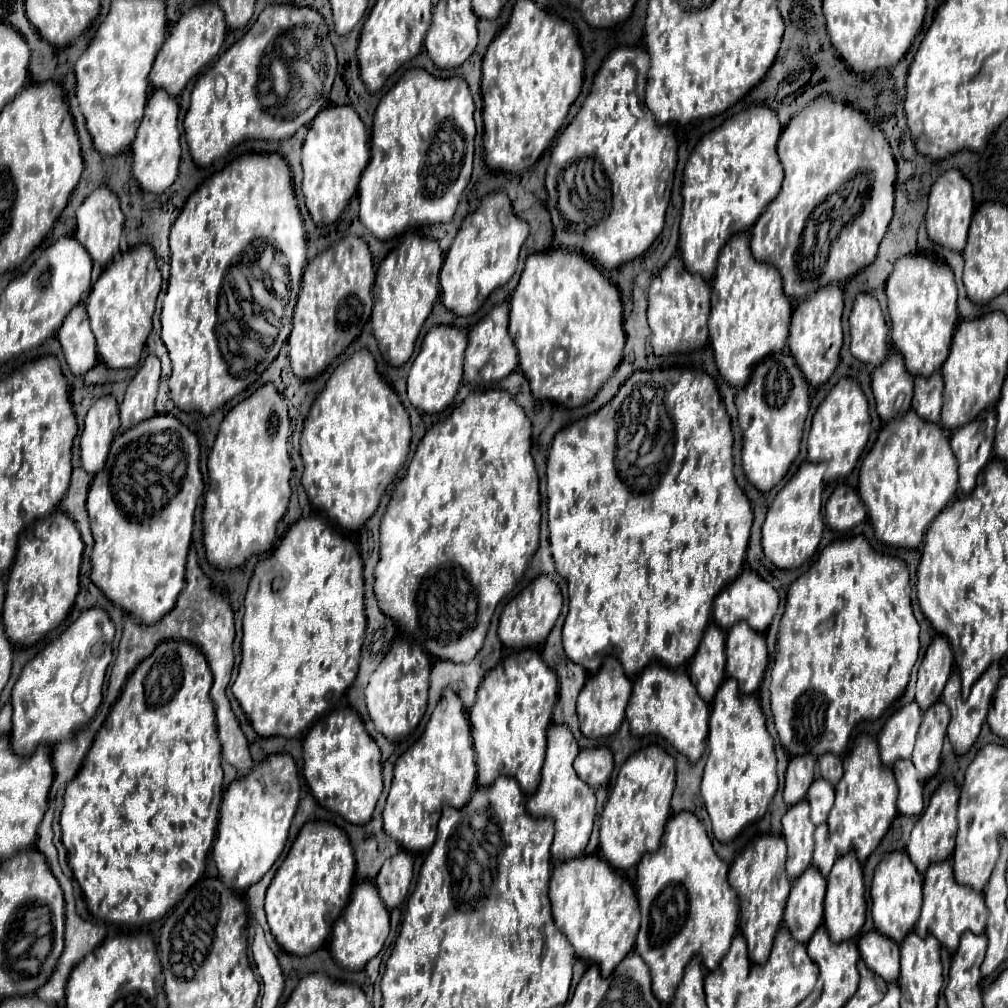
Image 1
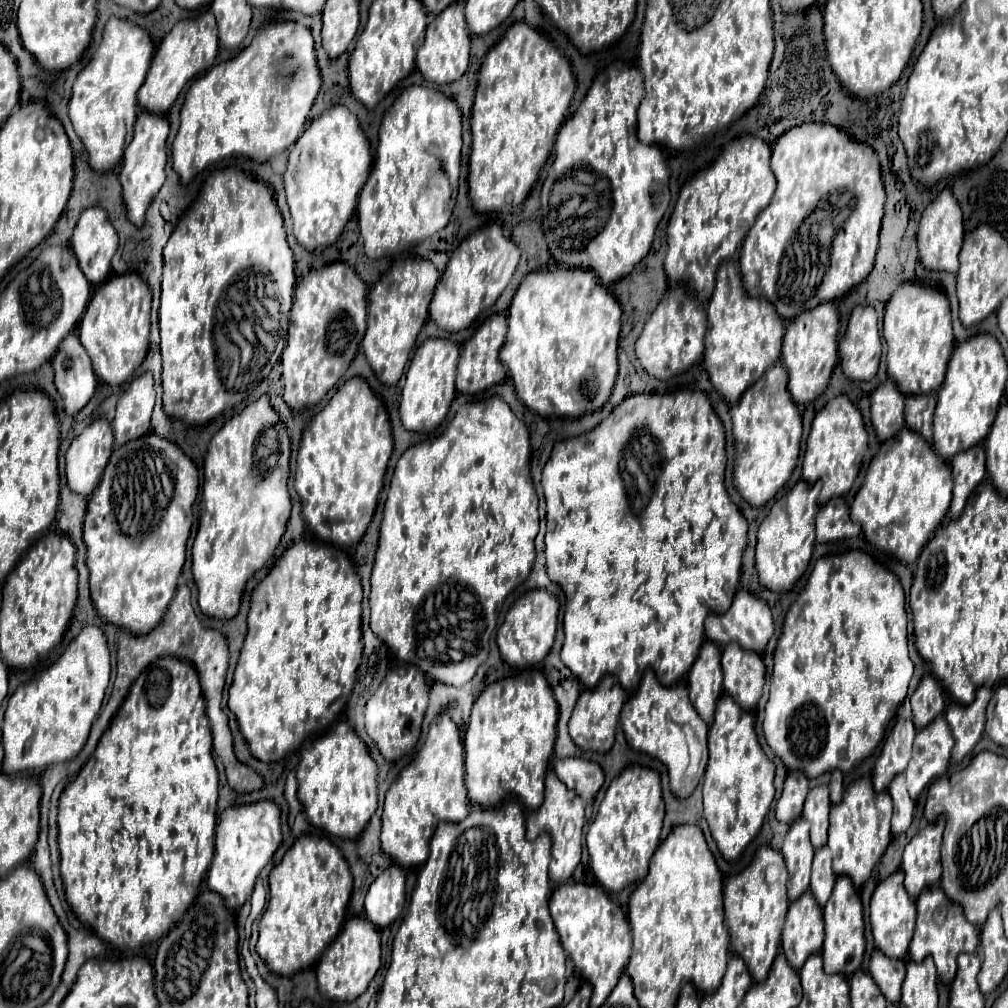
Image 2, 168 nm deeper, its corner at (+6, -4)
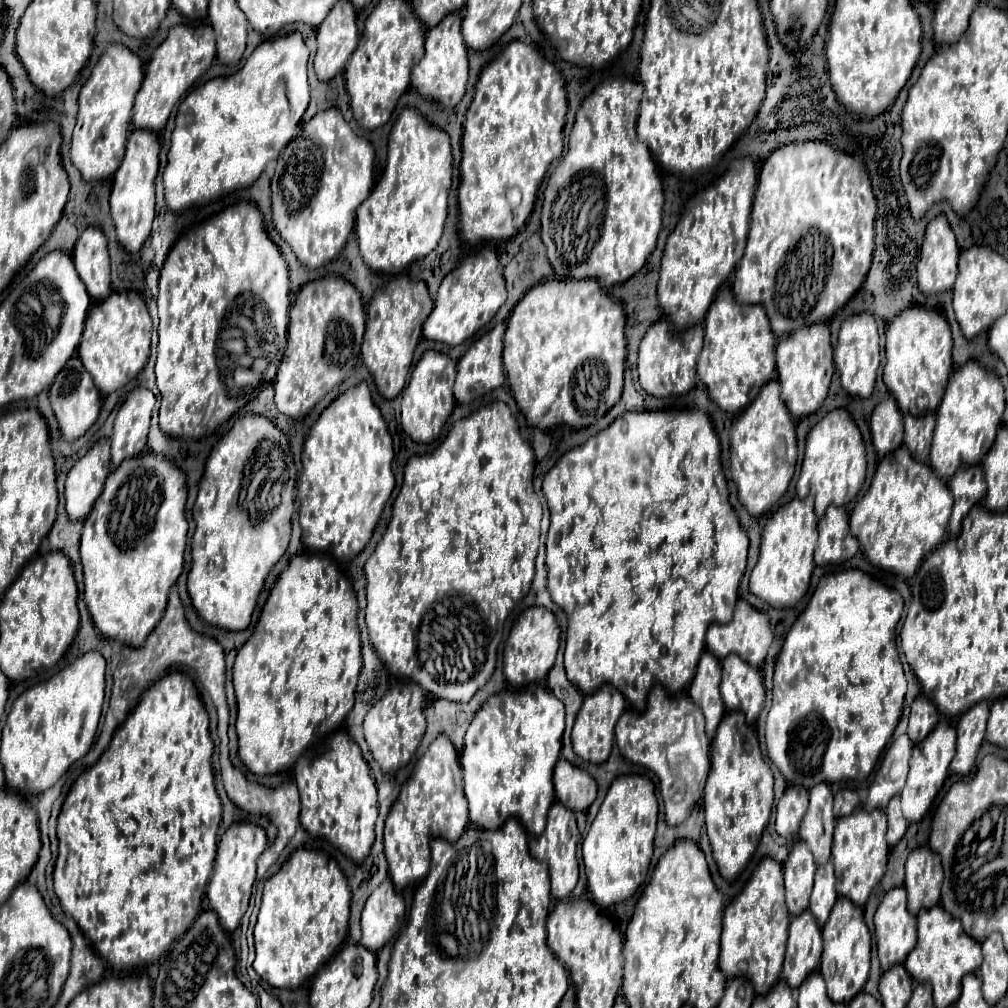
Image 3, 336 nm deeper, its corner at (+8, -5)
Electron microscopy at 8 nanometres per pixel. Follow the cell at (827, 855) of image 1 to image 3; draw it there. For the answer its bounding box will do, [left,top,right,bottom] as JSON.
[809,862,837,926]

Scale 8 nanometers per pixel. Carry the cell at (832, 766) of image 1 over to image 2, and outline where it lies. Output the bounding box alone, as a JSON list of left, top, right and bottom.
[829,771,845,805]

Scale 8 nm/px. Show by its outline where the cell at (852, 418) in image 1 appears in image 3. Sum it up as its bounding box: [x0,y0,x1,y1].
[797,408,867,518]

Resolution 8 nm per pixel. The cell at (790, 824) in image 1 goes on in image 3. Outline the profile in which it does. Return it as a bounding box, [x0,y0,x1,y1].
[783,840,817,916]

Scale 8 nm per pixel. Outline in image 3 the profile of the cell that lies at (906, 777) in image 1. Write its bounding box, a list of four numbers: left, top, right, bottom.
[885,796,907,846]

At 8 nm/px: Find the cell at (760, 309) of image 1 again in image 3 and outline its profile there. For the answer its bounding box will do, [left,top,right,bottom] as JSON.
[697,288,775,414]

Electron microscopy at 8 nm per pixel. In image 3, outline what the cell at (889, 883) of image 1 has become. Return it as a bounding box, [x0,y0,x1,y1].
[875,886,917,968]

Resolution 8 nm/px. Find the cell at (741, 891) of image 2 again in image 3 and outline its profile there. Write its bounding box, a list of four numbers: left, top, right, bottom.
[719,858,791,994]

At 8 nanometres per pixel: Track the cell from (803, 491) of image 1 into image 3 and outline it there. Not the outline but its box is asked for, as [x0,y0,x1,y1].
[749,496,817,608]

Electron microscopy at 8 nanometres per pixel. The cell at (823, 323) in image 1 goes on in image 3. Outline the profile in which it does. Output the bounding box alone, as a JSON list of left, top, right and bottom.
[777,322,835,420]

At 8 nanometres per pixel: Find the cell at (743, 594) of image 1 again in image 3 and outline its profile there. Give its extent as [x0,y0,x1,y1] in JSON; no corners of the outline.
[705,600,773,666]

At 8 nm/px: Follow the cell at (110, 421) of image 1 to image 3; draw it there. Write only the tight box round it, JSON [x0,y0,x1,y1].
[65,438,111,518]

